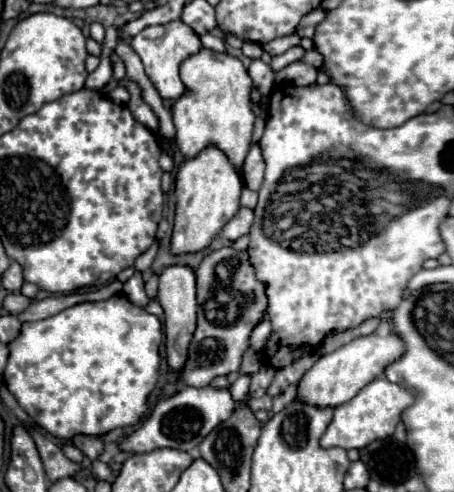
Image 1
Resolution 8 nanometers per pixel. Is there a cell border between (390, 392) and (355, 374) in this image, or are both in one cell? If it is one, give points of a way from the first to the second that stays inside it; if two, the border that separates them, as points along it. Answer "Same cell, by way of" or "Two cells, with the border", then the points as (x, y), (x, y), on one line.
Two cells, with the border (333, 410), (356, 397), (376, 377), (383, 376)

